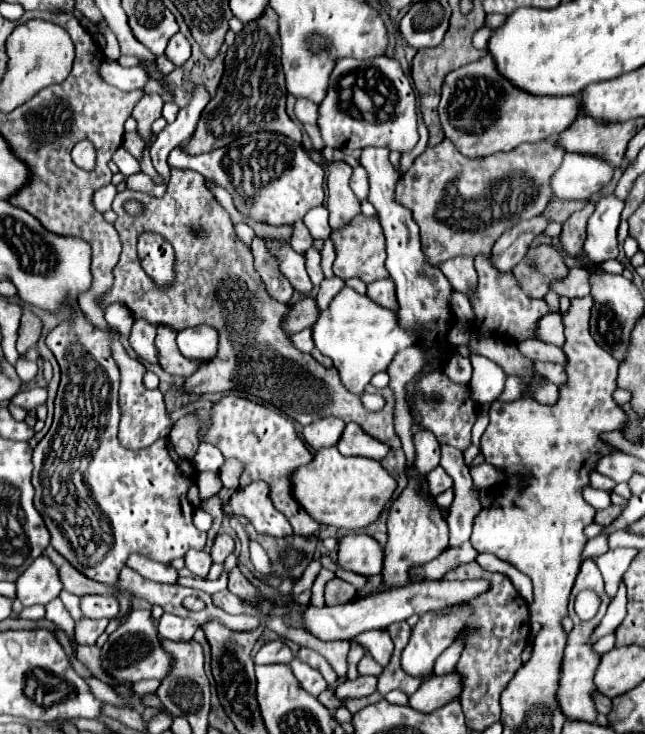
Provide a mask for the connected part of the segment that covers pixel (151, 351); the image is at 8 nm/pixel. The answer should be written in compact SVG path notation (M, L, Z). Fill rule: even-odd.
M134 319L128 343L136 351L138 357L142 357L142 359L146 359L150 363L156 363L154 337L156 337L156 325L148 323L146 319Z

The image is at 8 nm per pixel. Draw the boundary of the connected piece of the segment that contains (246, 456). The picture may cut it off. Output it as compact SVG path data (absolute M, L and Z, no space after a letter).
M224 397L212 409L212 425L206 433L206 443L212 443L222 451L226 459L234 457L244 463L244 473L240 477L242 487L250 485L252 481L266 481L270 485L270 497L274 507L286 515L292 525L294 535L314 535L318 533L320 525L294 501L292 487L290 487L290 473L312 461L312 453L306 445L298 439L294 431L292 419L266 409L264 405L252 403L240 397Z

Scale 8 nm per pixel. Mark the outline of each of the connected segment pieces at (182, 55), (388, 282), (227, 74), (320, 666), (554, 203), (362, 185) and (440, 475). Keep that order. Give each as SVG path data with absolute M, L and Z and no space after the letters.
M176 33L176 35L168 41L166 57L168 57L176 67L180 67L184 61L188 61L188 57L190 57L190 43L188 43L188 39L186 39L182 33Z
M378 279L378 281L372 281L368 285L368 291L366 295L376 301L378 305L382 307L388 307L392 311L398 309L398 301L396 301L396 291L394 291L394 283L392 279Z
M270 7L260 15L260 19L244 25L228 47L224 61L226 67L216 95L204 107L194 135L186 145L182 145L182 149L188 155L210 153L226 147L240 135L248 135L248 131L276 131L302 145L302 129L286 115L286 83L280 67L278 15Z
M300 647L300 651L298 651L298 659L300 659L300 661L304 661L306 665L310 665L310 667L318 669L318 671L322 673L322 677L326 679L326 683L328 683L328 685L334 685L334 683L338 681L336 673L332 671L332 667L326 663L326 659L324 659L320 653L316 653L316 651L308 649L308 647Z
M552 199L546 207L546 215L552 217L552 221L556 221L556 223L564 223L564 219L568 219L568 215L582 209L586 203L588 203L588 199L584 199L584 201L574 201L574 199L572 201L570 199L560 199L558 201L558 199Z
M356 167L350 179L350 187L354 191L354 195L358 197L358 201L364 201L368 197L368 175L364 171L364 167Z
M436 467L434 471L430 471L430 475L426 479L428 479L428 491L430 491L430 495L438 495L438 493L442 493L448 487L454 485L452 477L442 467Z

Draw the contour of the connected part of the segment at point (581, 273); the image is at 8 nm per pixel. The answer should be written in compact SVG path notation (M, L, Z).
M568 259L568 269L570 269L570 275L564 281L556 281L552 285L552 291L560 293L560 295L564 295L568 299L590 295L590 289L592 289L592 285L590 285L592 271L588 271L588 267L578 265L572 259Z

